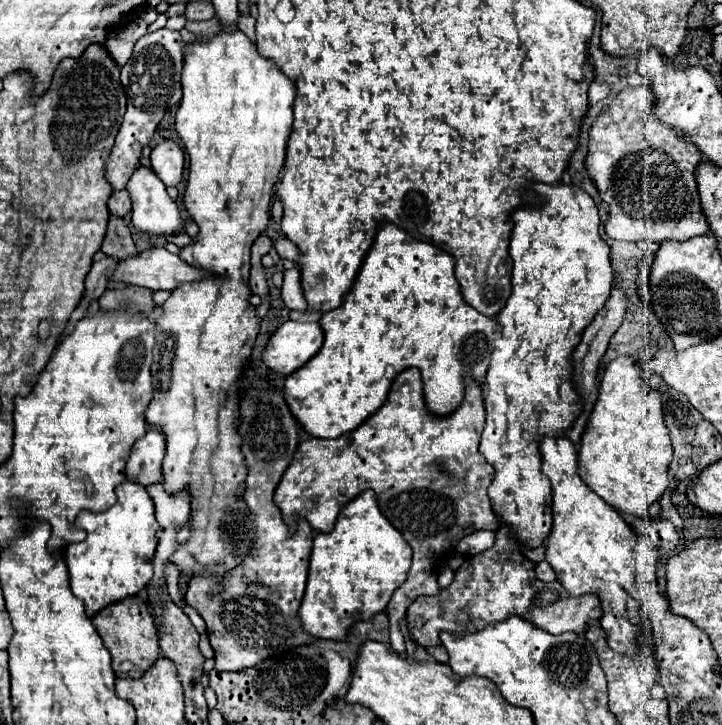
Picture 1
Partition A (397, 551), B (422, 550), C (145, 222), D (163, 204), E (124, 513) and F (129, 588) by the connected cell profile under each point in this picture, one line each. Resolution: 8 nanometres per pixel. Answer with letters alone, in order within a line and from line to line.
A
B
C D
E F

